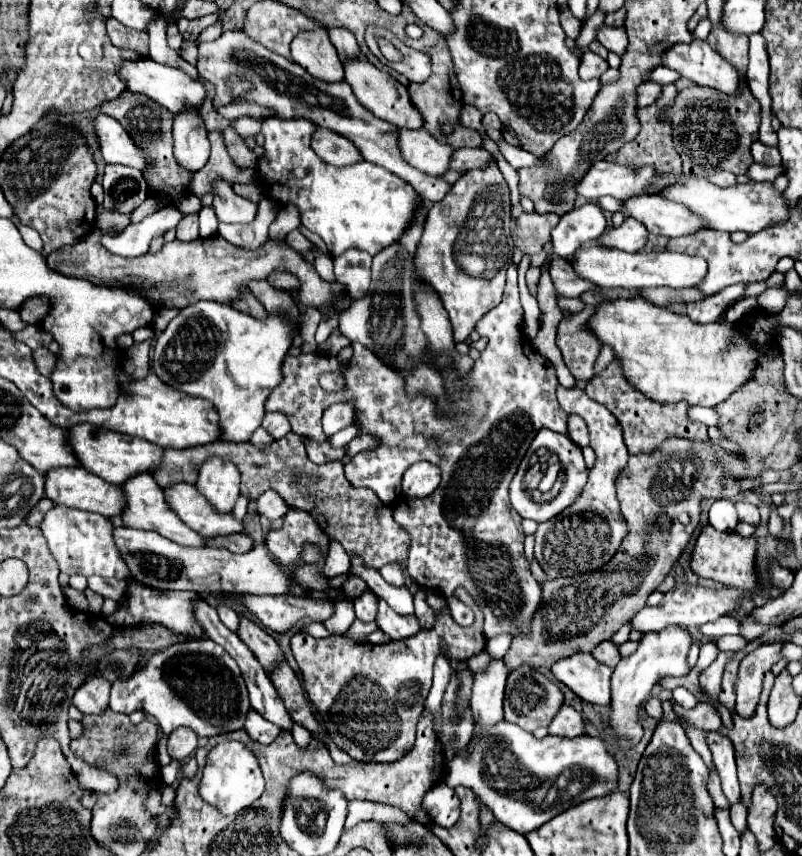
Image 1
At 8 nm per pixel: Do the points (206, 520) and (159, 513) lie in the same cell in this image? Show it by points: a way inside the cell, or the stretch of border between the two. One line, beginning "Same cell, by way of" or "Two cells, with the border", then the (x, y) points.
Two cells, with the border (162, 487), (164, 499), (167, 501), (168, 507), (171, 507), (171, 510), (189, 528), (192, 528), (192, 531), (204, 536), (204, 538)

